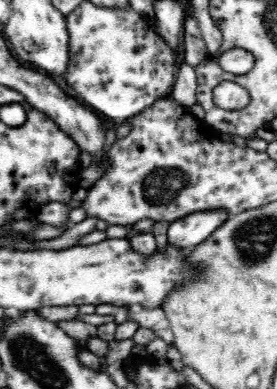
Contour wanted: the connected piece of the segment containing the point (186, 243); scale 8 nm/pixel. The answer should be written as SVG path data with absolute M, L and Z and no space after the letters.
M220 209L196 212L173 221L168 228L167 244L177 246L181 250L193 248L204 242L212 232L216 232L229 216L228 212Z

